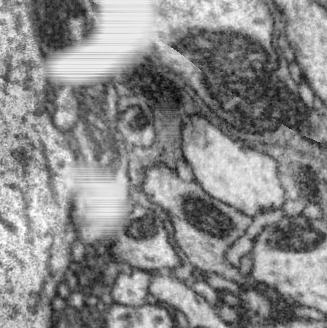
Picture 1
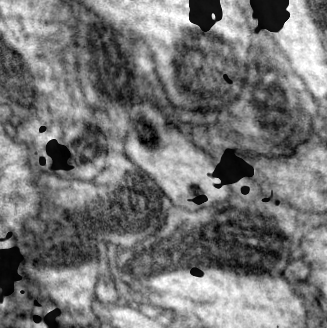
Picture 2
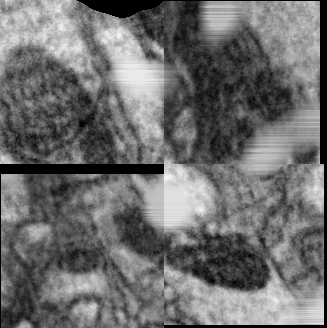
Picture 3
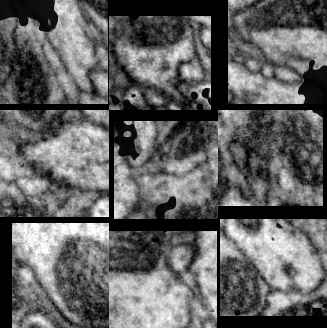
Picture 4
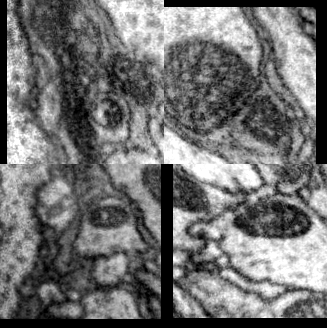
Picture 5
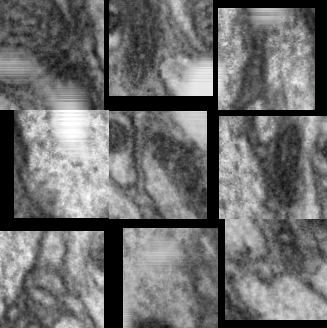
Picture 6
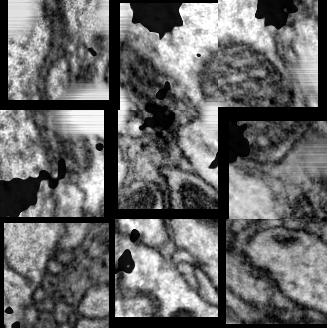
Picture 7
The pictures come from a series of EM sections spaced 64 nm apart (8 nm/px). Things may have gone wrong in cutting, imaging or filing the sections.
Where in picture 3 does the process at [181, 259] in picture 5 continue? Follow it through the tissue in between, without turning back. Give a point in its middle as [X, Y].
[133, 301]

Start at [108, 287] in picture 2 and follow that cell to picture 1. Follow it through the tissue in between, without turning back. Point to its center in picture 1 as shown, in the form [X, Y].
[131, 288]

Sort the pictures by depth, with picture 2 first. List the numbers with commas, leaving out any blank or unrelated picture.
2, 4, 3, 5, 1, 7, 6

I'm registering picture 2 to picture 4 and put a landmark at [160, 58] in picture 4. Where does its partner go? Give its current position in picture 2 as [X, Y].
[79, 279]

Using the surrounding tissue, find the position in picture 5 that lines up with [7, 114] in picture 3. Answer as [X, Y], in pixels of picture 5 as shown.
[165, 88]

